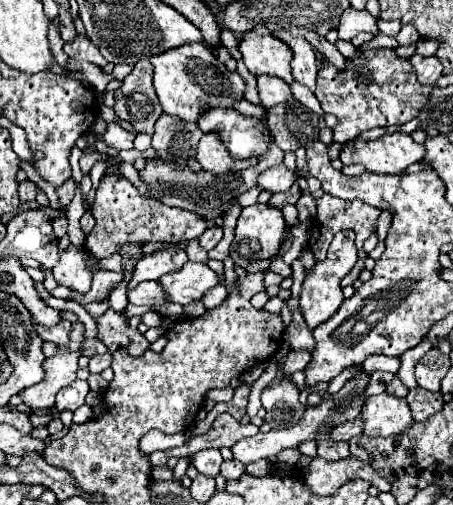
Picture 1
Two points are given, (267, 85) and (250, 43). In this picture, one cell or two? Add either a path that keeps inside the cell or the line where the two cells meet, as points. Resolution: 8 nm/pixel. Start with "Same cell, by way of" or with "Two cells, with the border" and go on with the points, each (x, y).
Two cells, with the border (257, 77), (262, 75), (274, 76), (280, 78), (281, 80), (284, 80), (285, 82), (287, 82), (287, 84), (290, 85)

